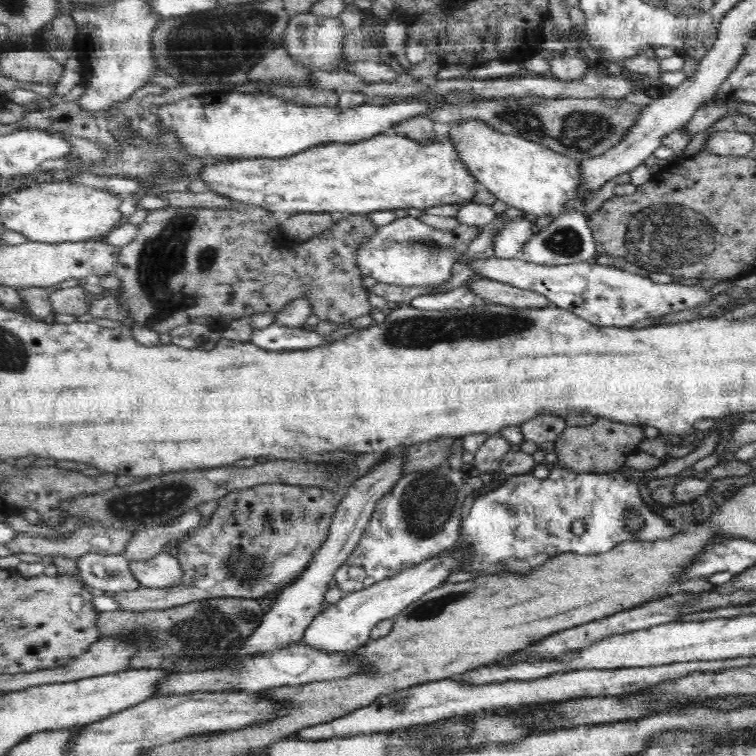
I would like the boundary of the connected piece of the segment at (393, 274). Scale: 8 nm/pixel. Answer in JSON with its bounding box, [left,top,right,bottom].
[356,217,479,290]

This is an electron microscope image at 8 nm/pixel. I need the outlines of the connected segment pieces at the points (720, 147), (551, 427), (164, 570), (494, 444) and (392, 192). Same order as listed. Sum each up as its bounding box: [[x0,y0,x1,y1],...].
[[703,132,754,157],[520,413,567,445],[128,553,183,588],[469,434,511,475],[200,135,476,215]]

